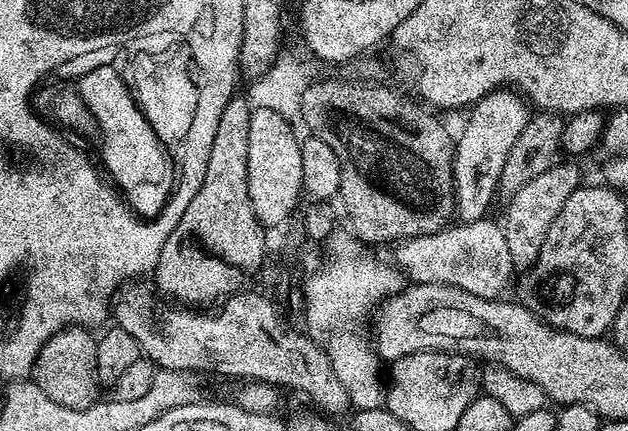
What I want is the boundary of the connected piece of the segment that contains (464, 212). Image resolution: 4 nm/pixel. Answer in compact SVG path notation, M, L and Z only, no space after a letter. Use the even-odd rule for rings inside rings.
M505 87L503 89L495 89L490 95L483 97L481 101L477 101L475 105L471 106L470 113L472 115L469 117L468 122L464 125L464 130L461 131L460 137L455 138L454 141L454 152L452 154L452 188L454 190L454 213L461 222L468 222L478 220L483 218L488 208L492 205L492 200L498 197L498 190L500 187L500 176L502 175L502 167L506 167L506 155L510 155L510 147L514 147L514 143L518 139L518 135L522 135L522 131L526 127L530 116L530 105L525 98L521 97L519 93Z

